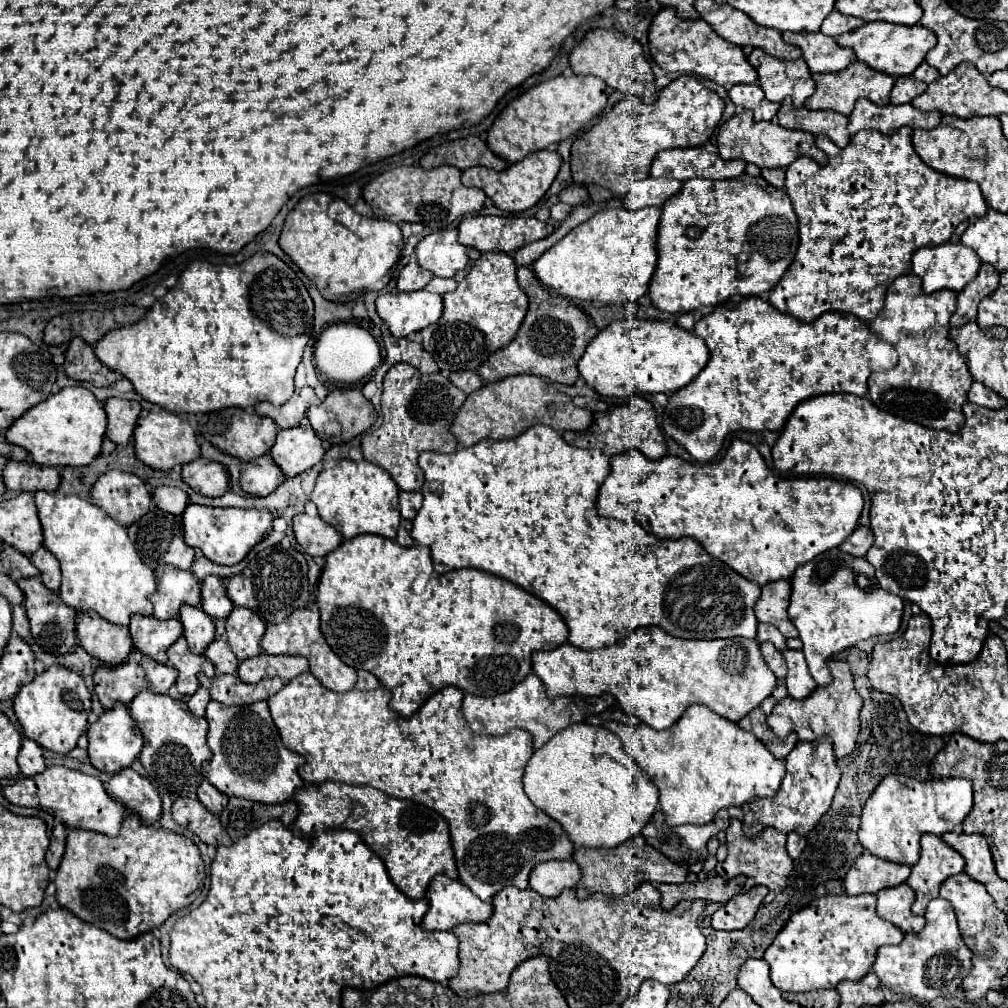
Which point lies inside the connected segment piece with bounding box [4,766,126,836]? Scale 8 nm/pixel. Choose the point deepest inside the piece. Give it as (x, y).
(79, 800)

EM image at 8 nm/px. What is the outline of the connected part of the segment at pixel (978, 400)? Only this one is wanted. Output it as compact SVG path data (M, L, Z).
M974 382L974 384L972 384L972 388L970 388L970 392L968 392L968 400L970 400L972 404L984 406L984 408L1004 408L1004 404L1006 404L1004 398L1000 398L994 390L986 388L986 386L980 384L980 382Z

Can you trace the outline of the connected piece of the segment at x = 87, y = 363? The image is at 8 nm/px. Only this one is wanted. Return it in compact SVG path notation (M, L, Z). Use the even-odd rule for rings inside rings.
M74 338L68 344L64 368L66 368L66 374L70 378L92 382L94 386L110 386L110 384L114 384L116 380L122 378L118 372L114 372L108 366L104 366L96 358L94 348L82 338Z

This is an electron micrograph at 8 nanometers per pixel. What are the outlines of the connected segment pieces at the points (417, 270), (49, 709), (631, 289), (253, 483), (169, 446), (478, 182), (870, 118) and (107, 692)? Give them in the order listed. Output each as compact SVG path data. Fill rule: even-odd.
M410 260L404 270L398 276L398 290L400 292L412 292L412 290L422 290L426 286L426 282L432 278L434 274L430 270L424 270L416 260Z
M50 666L16 694L14 712L26 738L38 742L42 748L66 754L76 746L78 736L86 730L90 690L84 684L84 678L74 670L68 670L66 666Z
M624 208L602 210L594 214L590 220L572 228L558 244L546 250L534 264L534 272L538 280L564 298L580 298L602 304L624 304L636 302L640 296L648 292L650 278L656 270L656 230L662 210L660 208L642 208L636 212Z
M204 442L202 458L224 464L230 472L232 488L242 490L242 492L238 492L242 496L268 496L286 478L284 472L276 466L276 462L272 462L270 454L264 454L252 462L242 462L238 458L232 458L228 454L216 450L216 446L212 446L210 442Z
M168 410L140 416L134 430L134 448L136 448L136 456L146 466L156 468L156 470L170 470L176 464L186 464L200 456L200 446L196 442L194 428L188 424L188 420L182 420L178 414L168 412Z
M540 150L540 152L528 154L522 162L516 162L502 172L494 172L482 166L468 168L462 172L462 184L484 190L486 196L492 198L492 202L504 212L524 212L532 208L546 194L546 190L552 186L560 170L560 164L562 164L562 156L556 150Z
M860 98L848 118L848 132L852 136L860 130L878 130L882 134L894 134L902 126L932 130L936 128L940 118L942 116L938 112L922 112L912 104L876 106L866 98Z
M132 650L130 658L126 658L122 664L118 664L118 666L100 664L96 668L96 672L94 672L94 690L96 690L102 706L112 708L112 706L108 706L108 698L124 702L124 704L130 704L134 700L134 696L138 692L142 692L142 690L152 690L152 692L158 692L158 694L166 694L168 688L176 682L176 678L178 678L178 672L176 672L174 666L154 662L148 656L140 654L138 650Z

